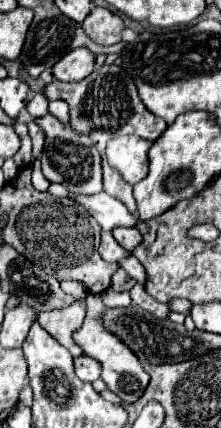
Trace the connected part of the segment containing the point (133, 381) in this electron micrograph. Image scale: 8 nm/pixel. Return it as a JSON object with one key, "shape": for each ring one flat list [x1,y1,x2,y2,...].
{"shape":[[70,280,62,281,62,290,76,299,86,298,86,317,82,328,78,328,78,330,74,332,74,340,78,342,78,346,84,350,86,356,92,356,94,360,98,360,98,362,102,364,102,380,106,382,106,386,108,386,114,394,118,394,118,396,122,398,122,402,134,402,134,400,138,400,138,398,142,396,142,392,146,390,150,376,144,372,144,368,142,368,138,356,136,356,126,344,122,344,122,340,120,340,116,334,112,334,112,332,104,326,103,314,107,307,102,302,99,294,88,294,88,290,83,284]]}

